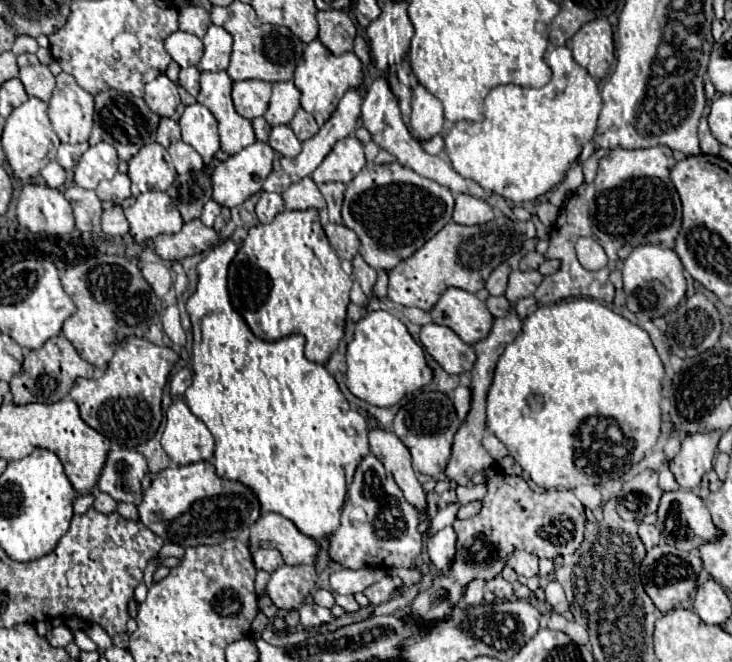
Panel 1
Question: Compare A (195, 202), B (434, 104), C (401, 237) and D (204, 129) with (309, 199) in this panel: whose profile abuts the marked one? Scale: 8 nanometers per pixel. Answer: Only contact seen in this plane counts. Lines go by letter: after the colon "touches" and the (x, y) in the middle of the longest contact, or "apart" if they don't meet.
A: apart
B: apart
C: apart
D: apart

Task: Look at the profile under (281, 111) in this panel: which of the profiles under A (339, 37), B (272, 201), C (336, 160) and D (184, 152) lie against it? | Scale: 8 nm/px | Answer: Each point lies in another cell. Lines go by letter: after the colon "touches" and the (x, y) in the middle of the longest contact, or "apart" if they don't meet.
A: apart
B: apart
C: apart
D: apart

